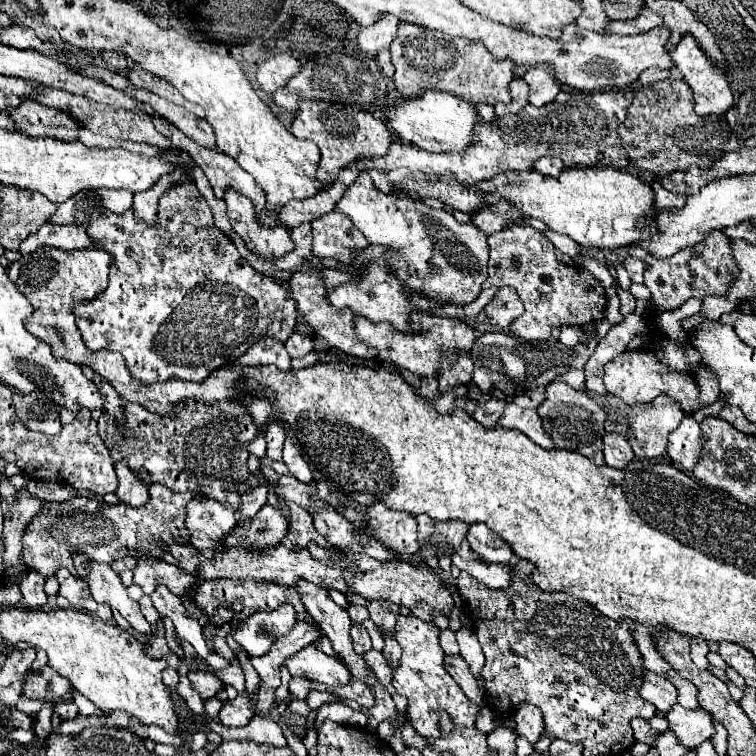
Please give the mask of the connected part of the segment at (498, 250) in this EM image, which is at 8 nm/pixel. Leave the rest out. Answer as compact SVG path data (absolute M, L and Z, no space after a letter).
M516 225L504 231L498 231L488 237L490 243L490 265L488 265L488 279L484 287L512 287L524 303L524 313L510 323L510 333L524 341L548 341L550 331L554 327L582 327L586 323L596 323L604 319L606 309L606 293L600 281L586 271L584 267L564 265L554 255L554 245L534 227L530 225Z

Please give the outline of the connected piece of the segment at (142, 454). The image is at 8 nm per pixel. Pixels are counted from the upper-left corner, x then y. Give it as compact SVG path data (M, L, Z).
M124 401L124 417L126 423L120 431L116 421L108 413L102 413L98 419L98 433L108 449L120 451L144 485L162 483L172 491L198 491L232 509L240 507L236 487L250 477L246 465L250 455L248 445L264 433L264 429L258 429L258 425L250 421L250 413L246 413L242 405L236 401L220 401L216 405L184 401L174 409L174 417L156 417L142 409L142 405Z

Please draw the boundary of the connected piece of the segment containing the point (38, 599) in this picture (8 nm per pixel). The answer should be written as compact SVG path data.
M30 571L22 581L20 581L20 591L22 591L22 607L24 609L40 609L46 605L46 593L44 593L44 577L38 577L36 571Z

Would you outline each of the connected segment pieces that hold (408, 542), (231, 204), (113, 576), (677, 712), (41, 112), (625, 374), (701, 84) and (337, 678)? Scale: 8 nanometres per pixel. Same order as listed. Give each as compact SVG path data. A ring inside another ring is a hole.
M368 507L368 529L366 533L374 539L380 539L388 549L402 553L402 555L414 555L418 553L418 525L416 517L402 511L390 511L388 507L376 509Z
M226 189L226 205L232 229L244 239L250 253L272 263L274 257L284 257L290 249L294 249L294 241L290 241L288 229L266 229L256 221L254 205L248 197L236 193L234 189Z
M74 555L74 563L78 573L84 575L92 589L92 597L98 603L106 603L110 609L116 609L132 629L136 629L142 635L150 635L152 627L144 619L140 605L128 597L128 589L122 585L120 575L106 563L90 563L86 555Z
M674 705L668 713L666 719L670 723L670 731L678 737L678 741L688 747L696 749L702 741L710 739L714 735L714 725L712 725L712 715L704 709L684 709L682 705Z
M24 101L18 109L8 111L14 121L16 129L28 137L52 137L60 141L78 141L78 121L68 113L58 109L42 107L36 101Z
M642 345L638 351L624 351L620 357L606 363L604 371L606 371L604 373L606 391L614 397L620 397L630 407L648 405L658 395L668 395L674 401L678 401L682 411L686 411L686 415L692 415L694 411L698 411L702 407L702 403L698 399L700 387L698 387L696 379L692 375L688 375L686 371L676 371L676 369L668 367L666 363L660 363L654 357L654 351L650 345Z
M684 35L682 41L678 43L678 47L670 53L672 61L676 63L676 67L680 69L680 73L684 75L684 81L692 87L694 91L694 99L696 99L696 113L698 115L718 115L724 117L726 111L732 107L732 91L730 91L730 83L724 77L724 73L714 67L710 63L710 59L704 55L704 51L700 49L700 45L694 41L692 35Z
M308 645L300 649L294 657L288 657L286 667L290 669L290 675L300 675L300 677L324 683L328 687L348 685L352 677L344 663L324 655L314 645Z

